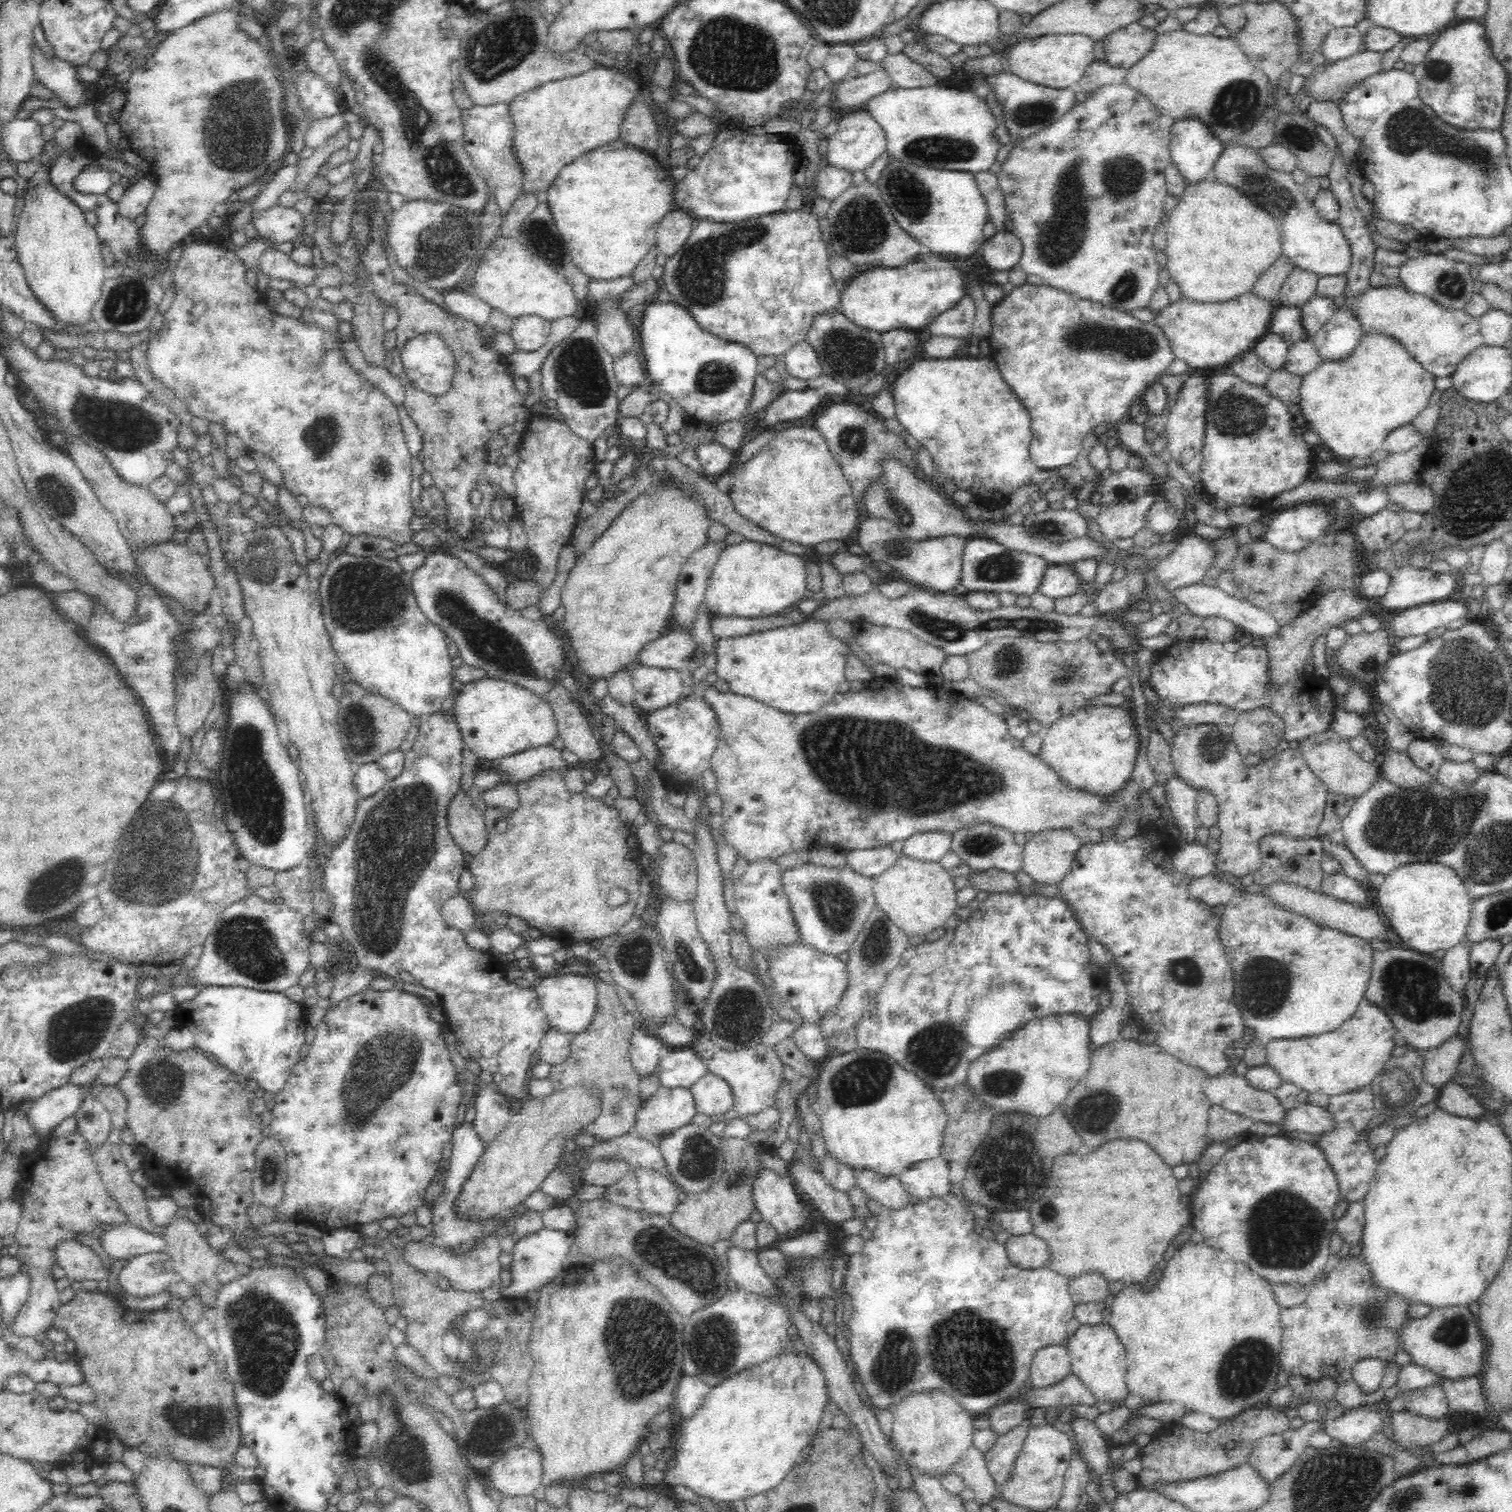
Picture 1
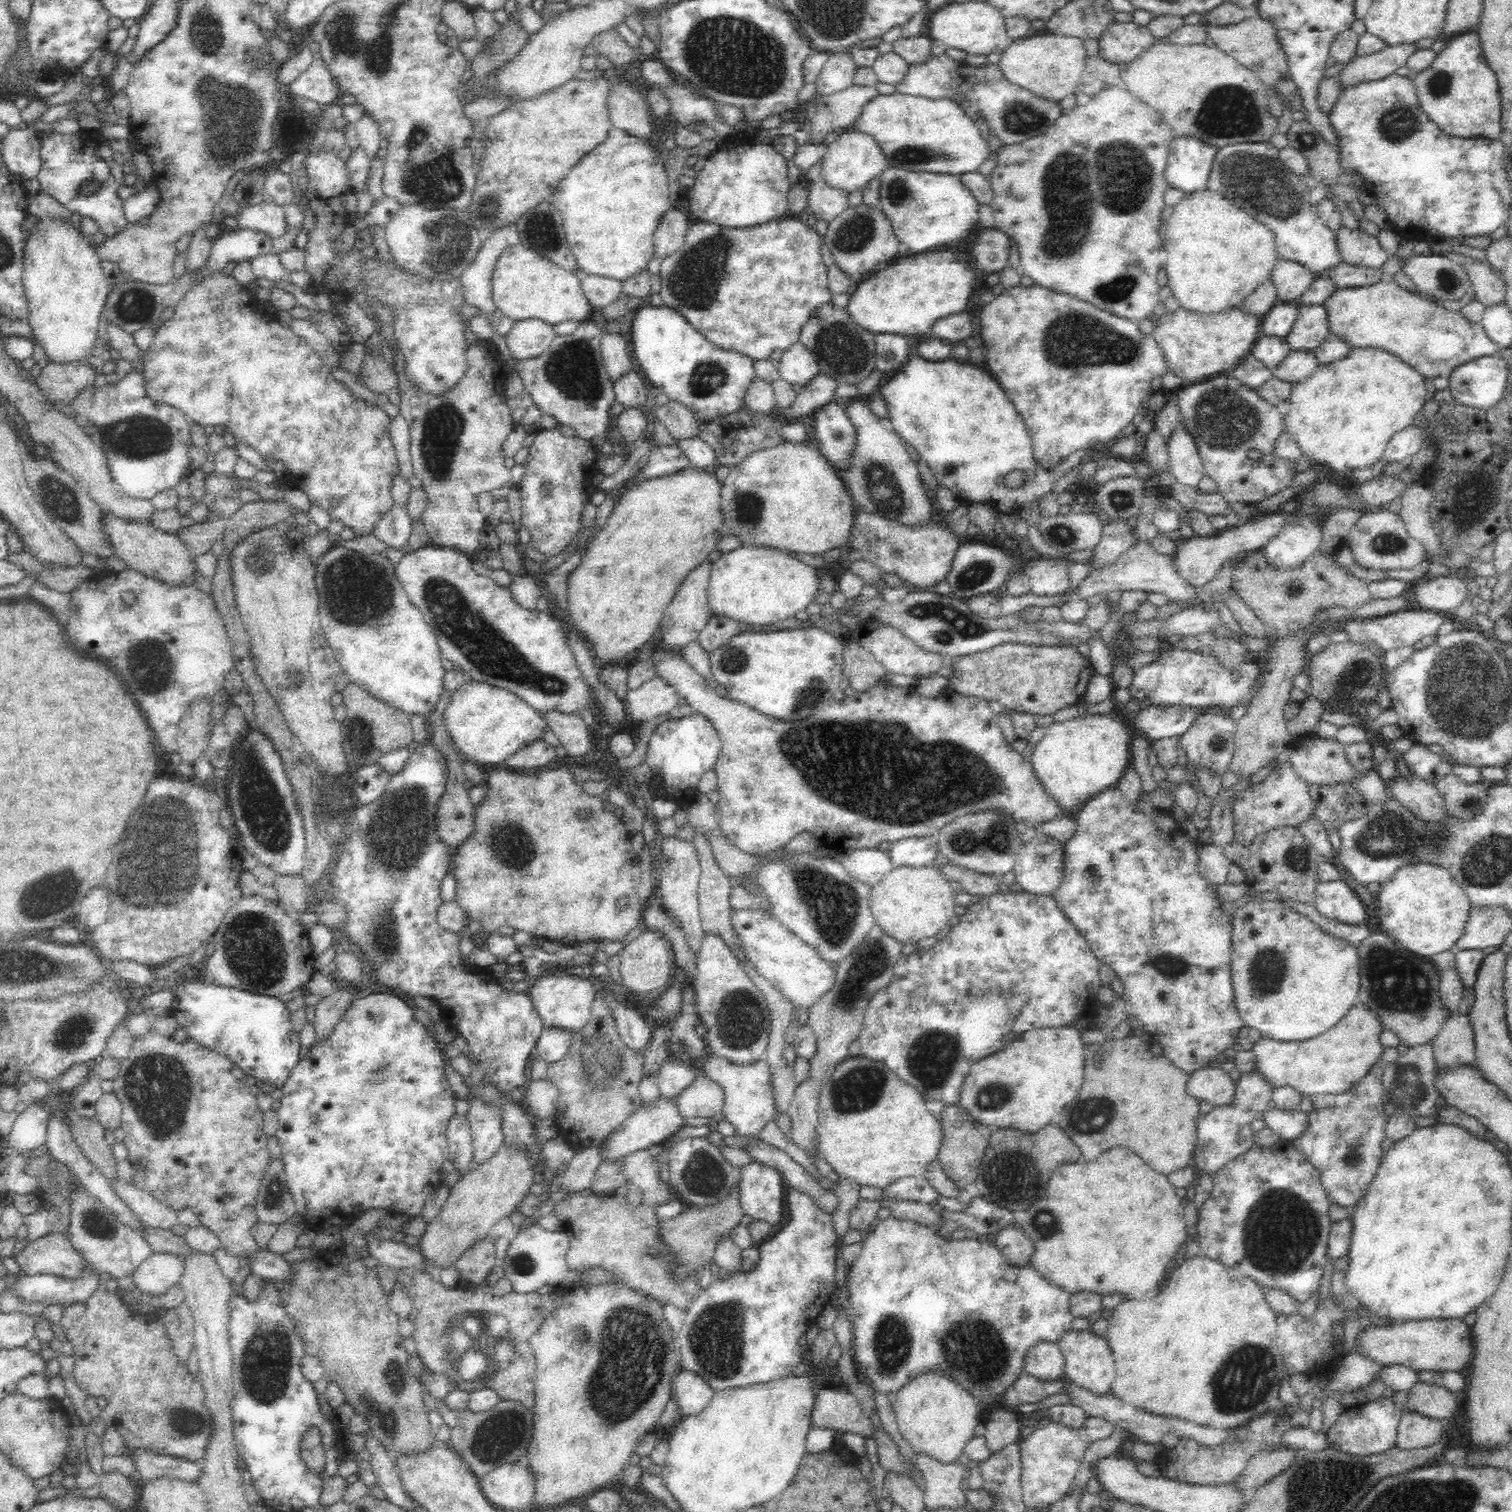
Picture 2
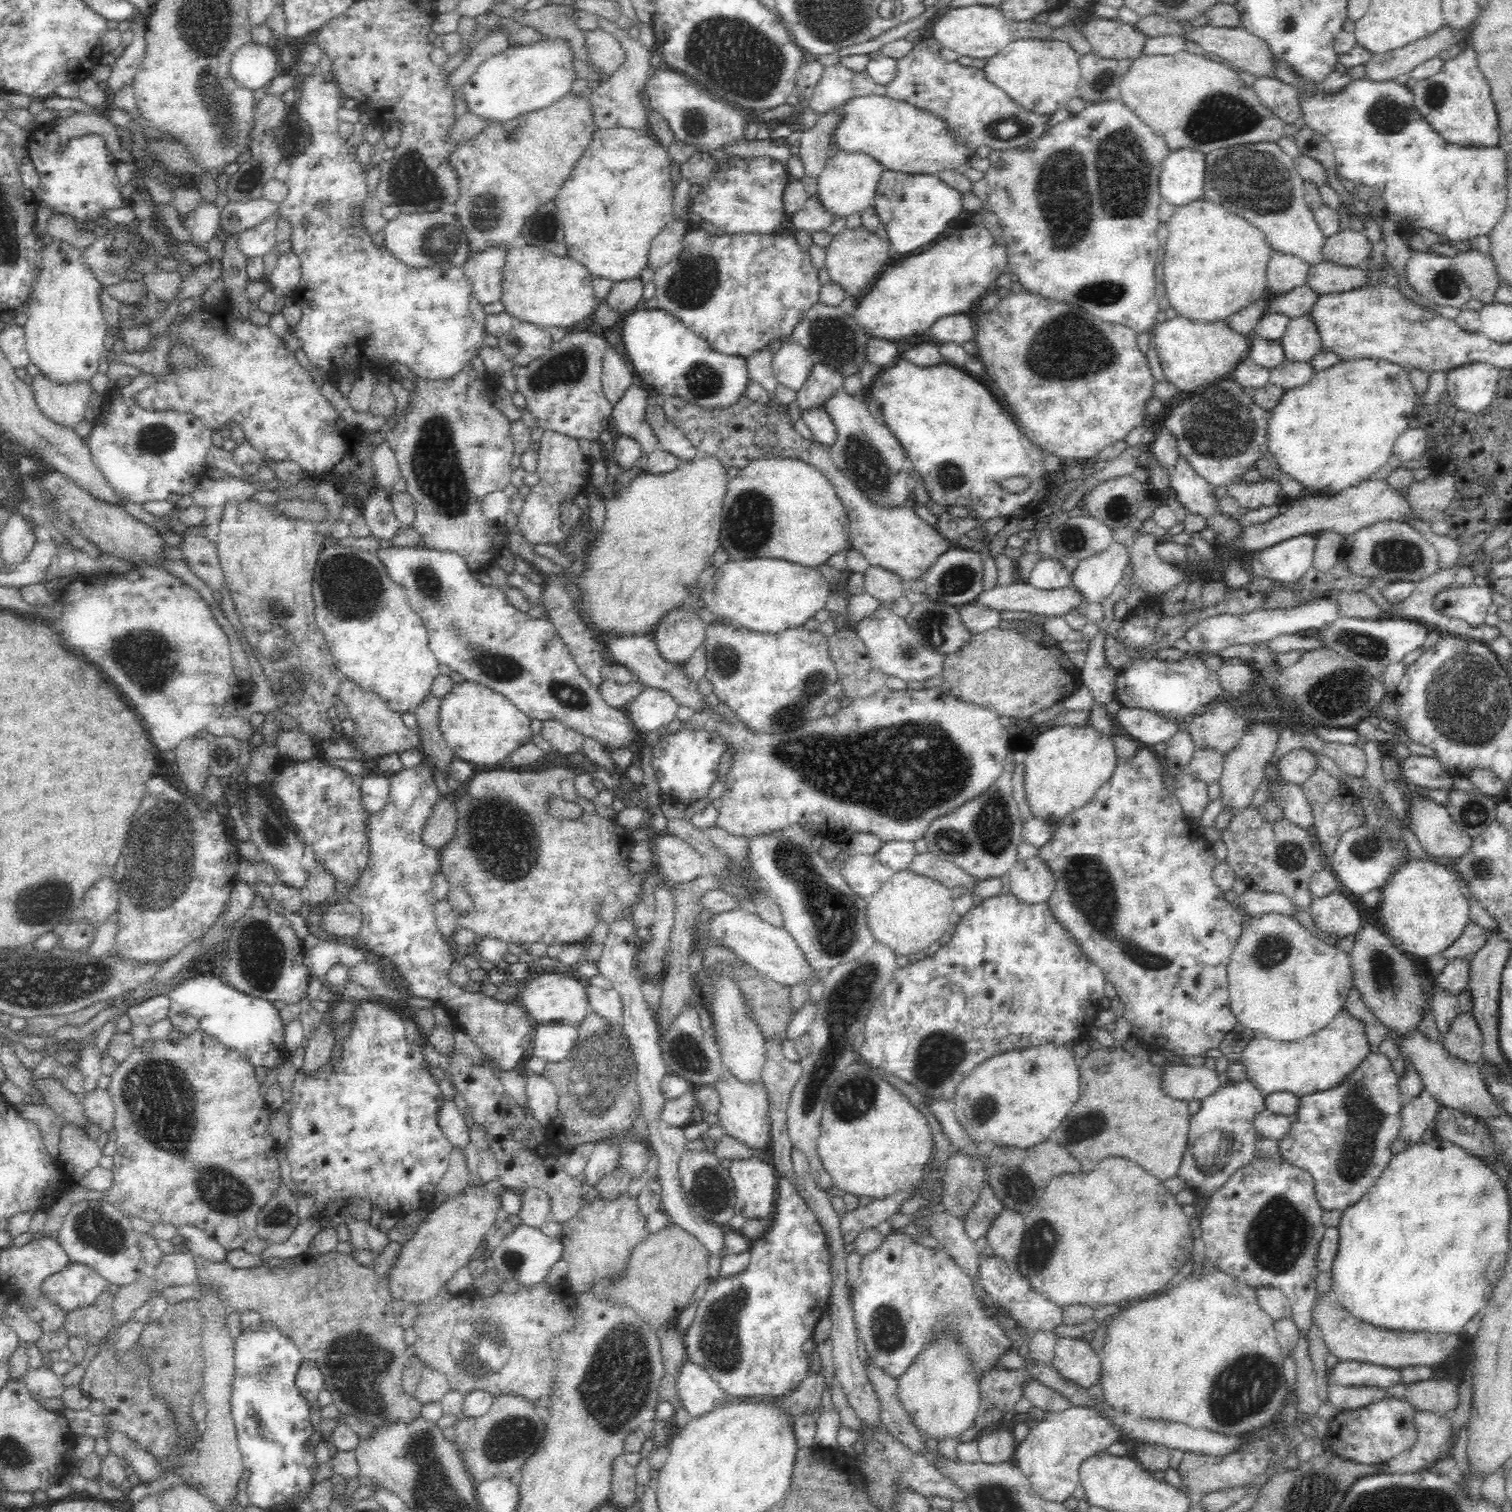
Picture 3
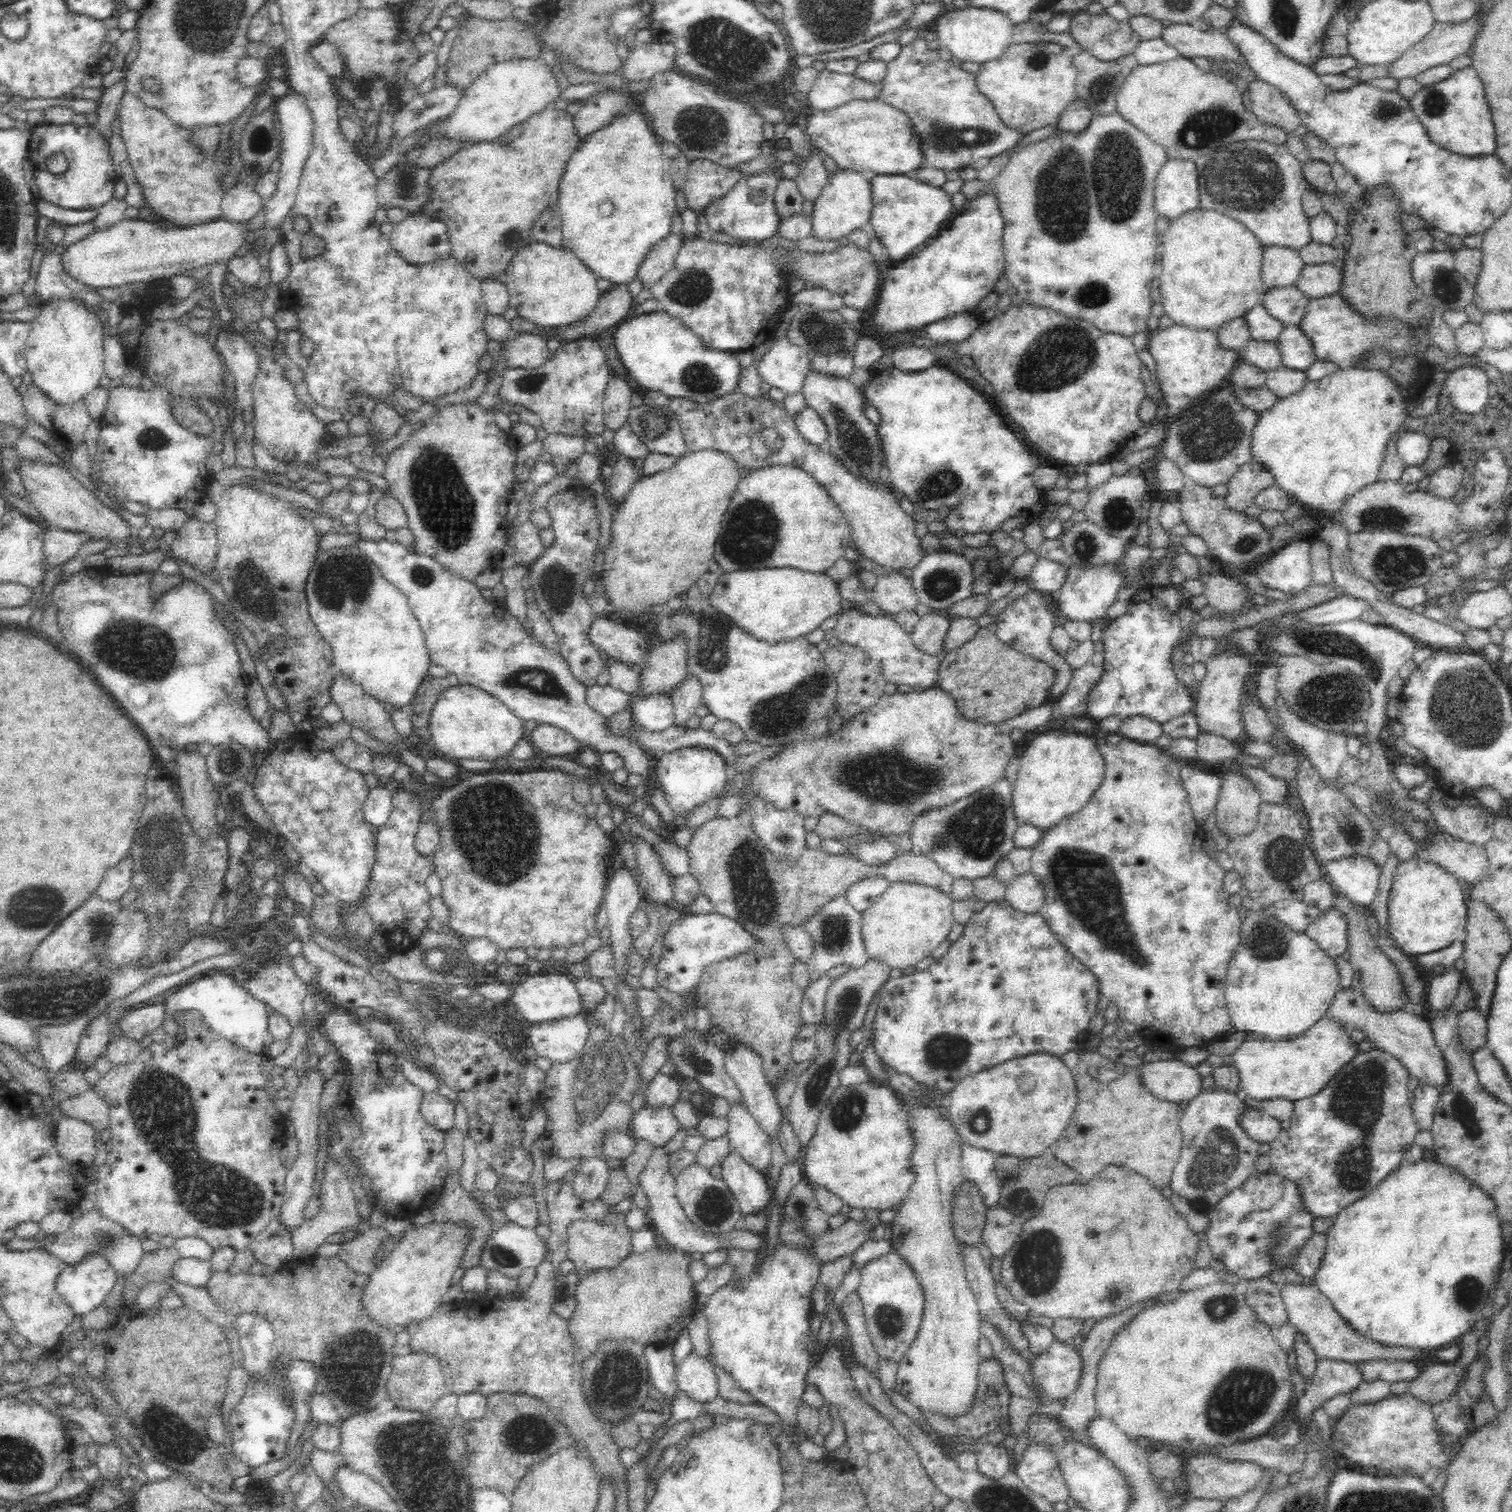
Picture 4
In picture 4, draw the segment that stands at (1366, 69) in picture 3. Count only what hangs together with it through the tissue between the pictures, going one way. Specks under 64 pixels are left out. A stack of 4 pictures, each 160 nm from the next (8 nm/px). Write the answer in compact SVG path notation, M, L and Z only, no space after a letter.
M1483 13L1477 14L1470 20L1459 21L1458 23L1437 22L1434 28L1417 43L1410 43L1408 50L1405 50L1396 60L1393 60L1387 67L1387 76L1397 78L1415 77L1419 72L1427 68L1450 63L1461 54L1470 54L1473 40L1481 25Z

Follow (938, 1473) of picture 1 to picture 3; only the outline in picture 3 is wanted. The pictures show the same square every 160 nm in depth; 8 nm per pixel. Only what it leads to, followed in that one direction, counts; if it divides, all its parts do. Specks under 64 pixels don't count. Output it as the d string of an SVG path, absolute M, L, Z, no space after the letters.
M934 1340L934 1343L924 1348L920 1356L910 1364L908 1370L897 1380L898 1398L901 1400L905 1411L910 1415L913 1425L926 1438L932 1440L958 1440L966 1430L974 1427L974 1420L981 1401L979 1395L979 1381L971 1371L968 1359L954 1340Z

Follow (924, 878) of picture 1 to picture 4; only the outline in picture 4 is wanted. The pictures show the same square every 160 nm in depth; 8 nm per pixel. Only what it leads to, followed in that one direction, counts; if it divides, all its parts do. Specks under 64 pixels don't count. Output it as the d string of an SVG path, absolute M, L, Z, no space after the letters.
M894 881L862 913L862 936L869 958L885 960L903 971L916 966L946 940L954 922L953 900L938 888L906 881Z

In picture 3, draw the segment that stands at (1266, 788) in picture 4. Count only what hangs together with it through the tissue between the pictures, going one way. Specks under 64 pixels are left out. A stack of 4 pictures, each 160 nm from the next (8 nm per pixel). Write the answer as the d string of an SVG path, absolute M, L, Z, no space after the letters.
M1280 778L1272 781L1269 793L1278 791L1280 795L1280 807L1284 809L1284 816L1292 824L1298 825L1302 830L1314 828L1314 815L1312 807L1305 797L1300 785L1280 781Z

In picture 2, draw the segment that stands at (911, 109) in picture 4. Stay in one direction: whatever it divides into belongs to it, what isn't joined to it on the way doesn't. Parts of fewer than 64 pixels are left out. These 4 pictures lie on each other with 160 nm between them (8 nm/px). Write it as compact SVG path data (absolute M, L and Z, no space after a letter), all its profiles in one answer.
M946 53L938 56L932 54L924 64L910 64L908 76L895 86L896 93L930 98L945 97L960 102L975 122L981 116L986 119L990 131L1004 145L1022 143L1043 134L1064 114L1060 101L1047 100L1018 84L1011 83L998 64L975 66L965 60L954 60Z

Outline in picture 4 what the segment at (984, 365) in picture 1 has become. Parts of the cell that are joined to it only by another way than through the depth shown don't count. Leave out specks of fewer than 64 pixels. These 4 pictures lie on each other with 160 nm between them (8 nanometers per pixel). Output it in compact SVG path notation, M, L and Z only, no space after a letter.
M934 365L905 372L892 366L874 374L863 396L880 413L878 433L884 443L893 488L903 492L920 509L938 510L948 506L950 513L943 522L954 536L990 533L1000 529L1008 518L1020 516L1026 510L1038 513L1045 508L1045 491L1032 481L1034 470L1041 466L1040 458L1004 424L984 394L948 368Z

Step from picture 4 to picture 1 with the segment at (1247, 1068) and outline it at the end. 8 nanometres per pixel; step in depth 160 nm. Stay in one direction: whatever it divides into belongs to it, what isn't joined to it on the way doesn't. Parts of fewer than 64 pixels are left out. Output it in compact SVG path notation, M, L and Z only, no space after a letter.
M1368 999L1358 1004L1354 1012L1340 1028L1332 1032L1267 1041L1266 1064L1281 1075L1283 1082L1298 1086L1306 1093L1320 1093L1334 1096L1355 1092L1371 1085L1392 1057L1396 1029L1384 1008Z

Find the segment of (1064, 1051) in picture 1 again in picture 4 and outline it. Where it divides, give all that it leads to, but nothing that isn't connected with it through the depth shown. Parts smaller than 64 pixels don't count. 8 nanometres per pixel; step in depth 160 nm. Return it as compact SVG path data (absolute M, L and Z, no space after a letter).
M1034 1052L1014 1057L981 1072L968 1075L947 1096L950 1122L966 1143L999 1155L1033 1157L1048 1152L1049 1146L1064 1132L1078 1102L1073 1069L1066 1067L1060 1055Z

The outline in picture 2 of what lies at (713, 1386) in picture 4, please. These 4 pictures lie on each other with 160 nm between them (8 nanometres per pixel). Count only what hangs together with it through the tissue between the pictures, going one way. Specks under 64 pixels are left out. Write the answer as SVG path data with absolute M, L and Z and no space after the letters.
M681 1369L672 1381L674 1405L682 1416L698 1414L715 1393L713 1388L701 1376Z

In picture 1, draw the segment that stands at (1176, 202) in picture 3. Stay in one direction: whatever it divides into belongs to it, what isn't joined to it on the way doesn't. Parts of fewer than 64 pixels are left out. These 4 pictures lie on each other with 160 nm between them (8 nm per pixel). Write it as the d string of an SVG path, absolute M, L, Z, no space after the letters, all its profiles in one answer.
M1195 116L1174 120L1169 147L1172 163L1188 184L1204 179L1225 148L1210 126Z

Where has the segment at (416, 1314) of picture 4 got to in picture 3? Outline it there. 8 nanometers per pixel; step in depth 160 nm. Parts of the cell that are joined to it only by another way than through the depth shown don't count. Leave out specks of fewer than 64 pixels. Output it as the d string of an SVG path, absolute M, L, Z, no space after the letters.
M481 1180L480 1184L466 1186L462 1192L430 1210L425 1220L413 1230L411 1238L403 1244L398 1264L385 1279L391 1296L414 1302L427 1301L459 1268L467 1266L480 1242L491 1238L495 1224L502 1221L502 1194L506 1190L504 1185L490 1188L488 1181Z

